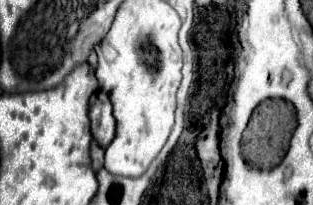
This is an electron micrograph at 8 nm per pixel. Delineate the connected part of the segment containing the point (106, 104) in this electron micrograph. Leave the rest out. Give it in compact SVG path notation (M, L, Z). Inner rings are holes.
M98 92L90 100L90 122L92 122L92 136L98 142L98 146L106 148L114 140L114 116L112 116L112 104L104 92Z

